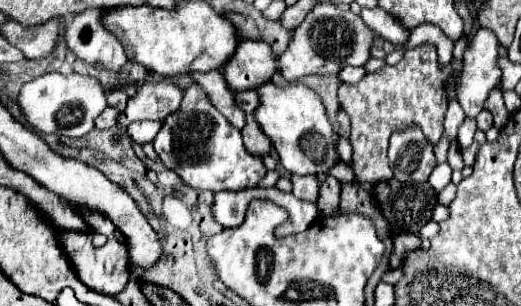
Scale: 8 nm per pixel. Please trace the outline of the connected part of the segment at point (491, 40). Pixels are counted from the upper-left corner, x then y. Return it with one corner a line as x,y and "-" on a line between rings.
480,29
464,53
464,67
458,79
458,101
466,119
474,119
482,111
488,93
498,85
500,71
496,67
498,39
490,29

